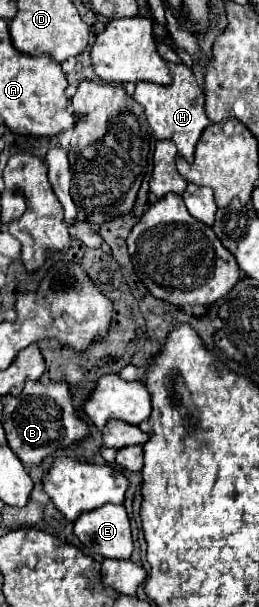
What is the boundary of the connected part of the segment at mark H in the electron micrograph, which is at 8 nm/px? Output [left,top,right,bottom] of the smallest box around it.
[134,64,210,162]

